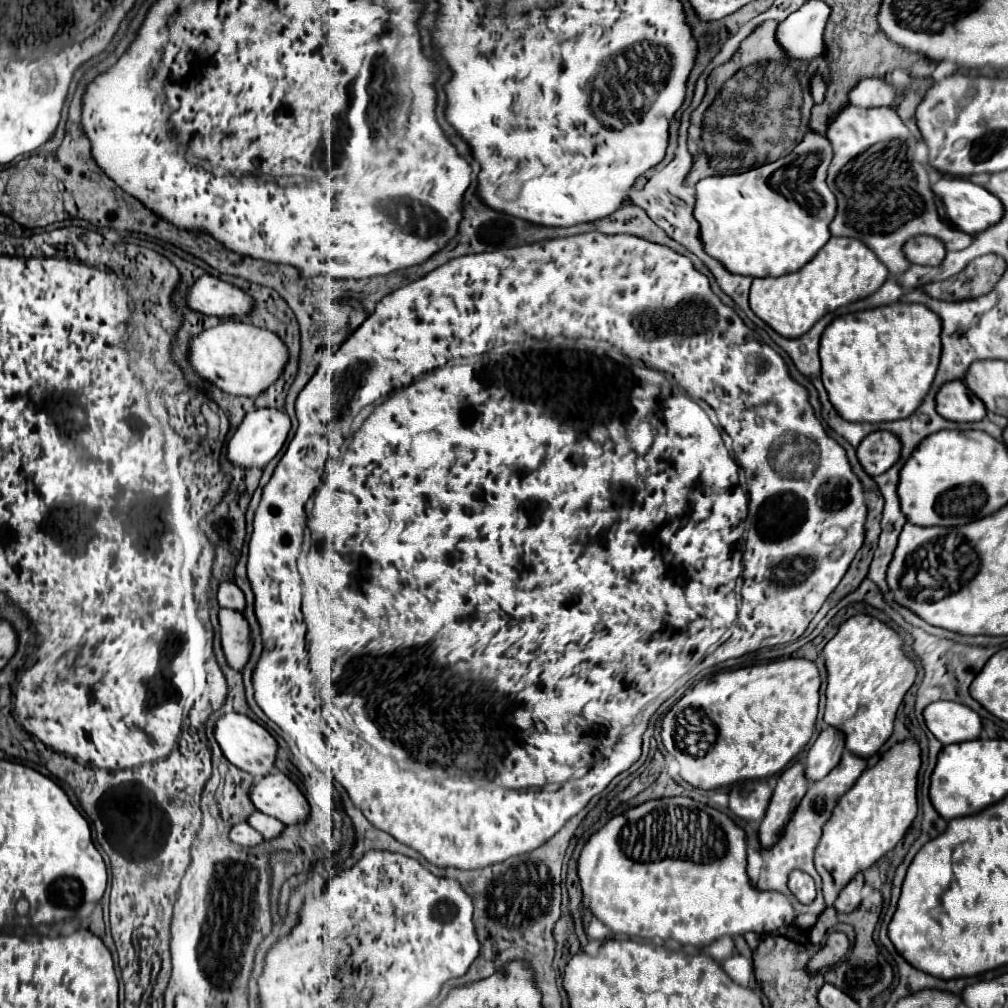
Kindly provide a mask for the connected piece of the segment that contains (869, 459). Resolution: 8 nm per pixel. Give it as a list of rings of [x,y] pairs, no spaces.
[[[886,431],[870,433],[858,445],[856,457],[860,465],[866,469],[866,473],[870,473],[870,477],[882,475],[900,457],[900,441]]]

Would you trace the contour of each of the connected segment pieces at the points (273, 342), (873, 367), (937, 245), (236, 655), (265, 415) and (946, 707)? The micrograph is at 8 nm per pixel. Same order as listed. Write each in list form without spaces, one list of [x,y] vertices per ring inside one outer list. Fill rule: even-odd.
[[[224,321],[216,327],[204,329],[188,343],[188,363],[194,373],[218,387],[228,395],[246,395],[258,397],[274,377],[282,373],[282,365],[286,365],[286,345],[270,331],[254,327],[242,321]]]
[[[890,303],[836,317],[820,339],[822,383],[836,413],[852,423],[910,417],[928,393],[940,361],[940,321],[924,305]]]
[[[918,235],[918,237],[908,239],[902,251],[906,259],[916,265],[938,265],[942,257],[946,255],[944,245],[938,239],[928,237],[928,235]]]
[[[218,609],[218,623],[220,623],[220,643],[228,665],[240,671],[250,655],[250,641],[248,641],[248,623],[244,617],[234,609]]]
[[[254,409],[246,413],[242,423],[238,425],[236,433],[228,441],[226,459],[238,469],[264,469],[284,447],[284,441],[290,431],[290,419],[284,411],[278,409]]]
[[[950,701],[930,703],[924,709],[924,721],[942,745],[976,739],[982,731],[978,713]]]

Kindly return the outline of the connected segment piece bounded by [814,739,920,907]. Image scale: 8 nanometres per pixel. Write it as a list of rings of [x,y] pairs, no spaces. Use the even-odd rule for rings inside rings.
[[[914,739],[896,743],[882,759],[866,769],[854,787],[838,801],[832,817],[826,821],[820,843],[814,851],[814,867],[822,877],[826,905],[834,905],[840,889],[864,869],[872,867],[880,857],[892,851],[912,825],[916,805],[916,779],[920,769],[920,747]]]

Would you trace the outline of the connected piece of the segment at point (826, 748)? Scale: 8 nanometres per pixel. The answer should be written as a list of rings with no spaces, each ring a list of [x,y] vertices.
[[[824,727],[806,757],[806,777],[810,781],[824,779],[840,761],[844,751],[844,737],[834,727]]]

